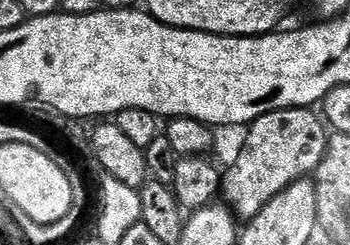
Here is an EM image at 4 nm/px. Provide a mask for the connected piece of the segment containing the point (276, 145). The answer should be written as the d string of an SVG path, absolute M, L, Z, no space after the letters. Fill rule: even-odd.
M313 107L285 108L256 118L245 132L246 141L224 176L224 200L239 221L249 222L286 188L317 171L325 158L328 128Z

